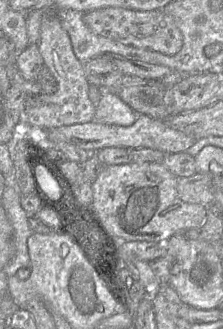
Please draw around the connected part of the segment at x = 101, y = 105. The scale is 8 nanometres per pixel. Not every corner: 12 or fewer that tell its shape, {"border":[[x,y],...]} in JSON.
{"border":[[104,91],[94,121],[131,126],[137,114],[117,95]]}

